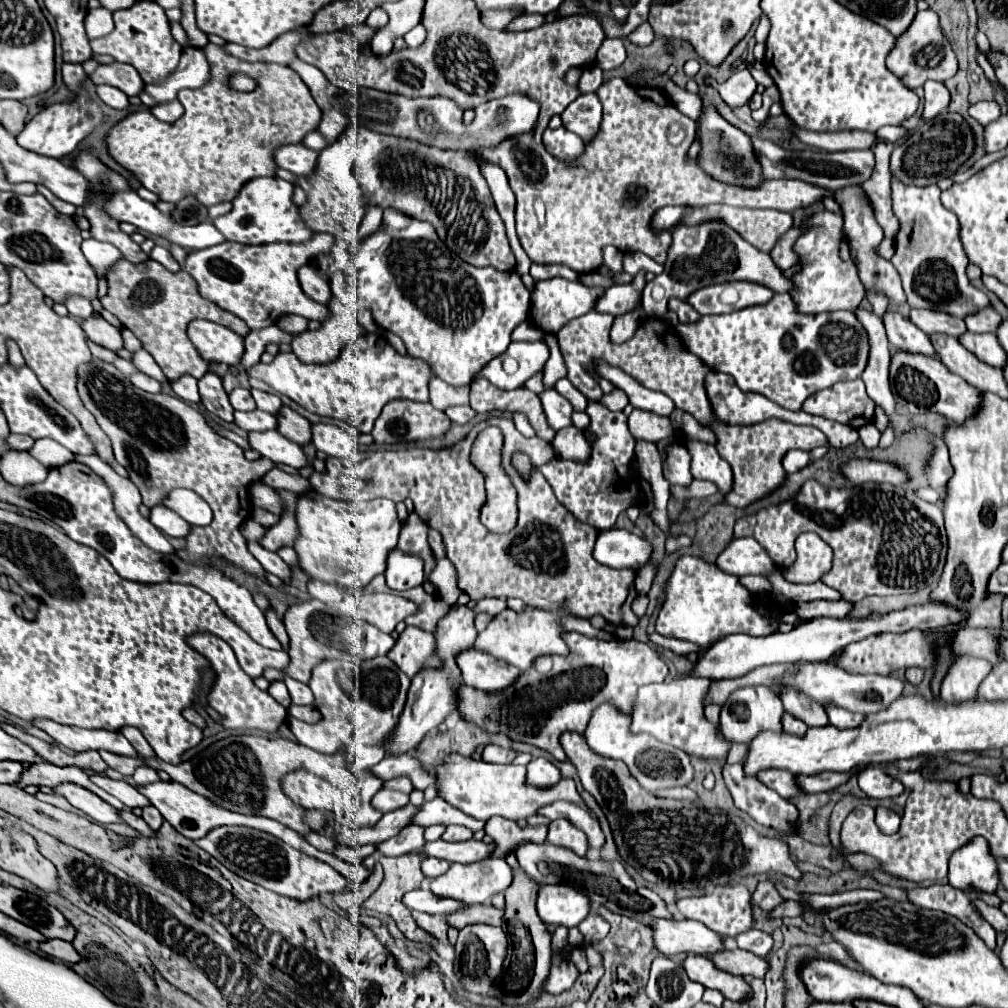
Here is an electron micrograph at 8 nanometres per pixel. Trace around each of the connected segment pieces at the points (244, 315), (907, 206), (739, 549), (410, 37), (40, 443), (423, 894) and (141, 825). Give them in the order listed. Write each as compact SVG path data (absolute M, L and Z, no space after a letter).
M316 233L312 241L304 241L298 245L292 243L276 243L276 245L262 245L262 247L246 247L236 243L220 243L208 249L192 251L186 257L186 273L196 281L198 293L218 305L220 309L240 317L246 321L250 329L262 329L278 321L282 315L300 315L306 319L324 321L329 310L306 297L298 283L298 267L312 261L312 255L320 251L330 251L334 239L328 233Z
M892 177L892 213L896 215L900 229L896 233L896 253L892 265L896 267L904 295L914 309L936 309L964 319L976 309L990 305L986 293L976 289L966 277L969 260L960 245L956 215L944 209L940 203L940 189L936 185L916 187L906 185Z
M732 539L716 557L716 567L730 575L770 575L780 571L756 539Z
M416 25L408 35L404 35L404 41L408 47L418 47L426 37L426 29L422 25Z
M49 438L35 440L34 447L30 449L30 455L48 469L60 467L62 463L70 463L74 460L73 453L66 451L64 447L60 447L56 441Z
M428 889L408 891L402 897L402 903L410 911L422 911L422 913L428 913L428 915L444 915L444 913L452 913L452 909L460 909L462 907L458 901L448 901L448 899L436 897Z
M124 809L124 813L120 813L120 815L122 815L122 819L124 819L132 829L136 829L140 835L144 835L144 837L146 837L146 835L148 835L148 837L154 835L154 831L146 825L146 821L144 821L142 817L136 817L130 809Z

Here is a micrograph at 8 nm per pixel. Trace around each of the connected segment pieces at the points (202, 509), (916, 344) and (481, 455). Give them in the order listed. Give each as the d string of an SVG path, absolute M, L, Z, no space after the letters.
M172 489L162 505L176 511L190 525L206 526L212 521L212 509L208 503L190 489Z
M886 311L882 321L884 321L886 335L888 335L888 341L892 347L898 347L898 349L904 349L910 353L920 353L920 355L936 355L928 335L924 335L904 315Z
M486 427L484 431L478 433L476 441L472 443L472 451L470 451L470 463L484 475L484 481L486 481L488 501L482 509L482 523L492 533L510 531L516 525L516 519L518 519L517 497L514 499L516 489L514 489L508 473L502 467L502 445L504 445L502 431L498 427Z

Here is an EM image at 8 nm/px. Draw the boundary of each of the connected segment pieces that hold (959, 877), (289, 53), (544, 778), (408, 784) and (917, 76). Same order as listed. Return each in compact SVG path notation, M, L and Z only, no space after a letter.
M982 837L952 853L948 881L952 887L964 893L968 893L968 889L976 889L980 893L996 893L996 861L992 861L992 855L988 853L988 843Z
M284 33L282 37L278 37L272 45L264 47L264 49L248 49L236 43L226 43L224 49L244 61L268 61L268 63L280 63L280 65L288 65L288 61L292 61L296 57L294 47L300 39L308 37L308 33Z
M532 759L528 763L528 773L526 773L526 783L538 789L552 787L560 781L560 771L548 761L548 759Z
M396 777L392 781L386 781L384 783L386 789L396 789L396 791L402 791L402 793L410 793L414 787L412 787L412 781L408 777Z
M930 9L918 11L910 27L900 37L896 37L896 43L886 57L886 65L908 89L918 89L930 79L944 83L946 79L954 77L958 71L956 55L944 33L940 33L938 17Z

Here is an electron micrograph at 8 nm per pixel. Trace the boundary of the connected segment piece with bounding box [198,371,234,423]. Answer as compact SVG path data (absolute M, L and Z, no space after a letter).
M208 371L200 381L198 381L198 389L200 389L200 397L202 397L202 405L218 415L222 421L232 423L234 421L234 409L228 401L228 395L222 387L222 379L220 375L216 375L214 371Z

